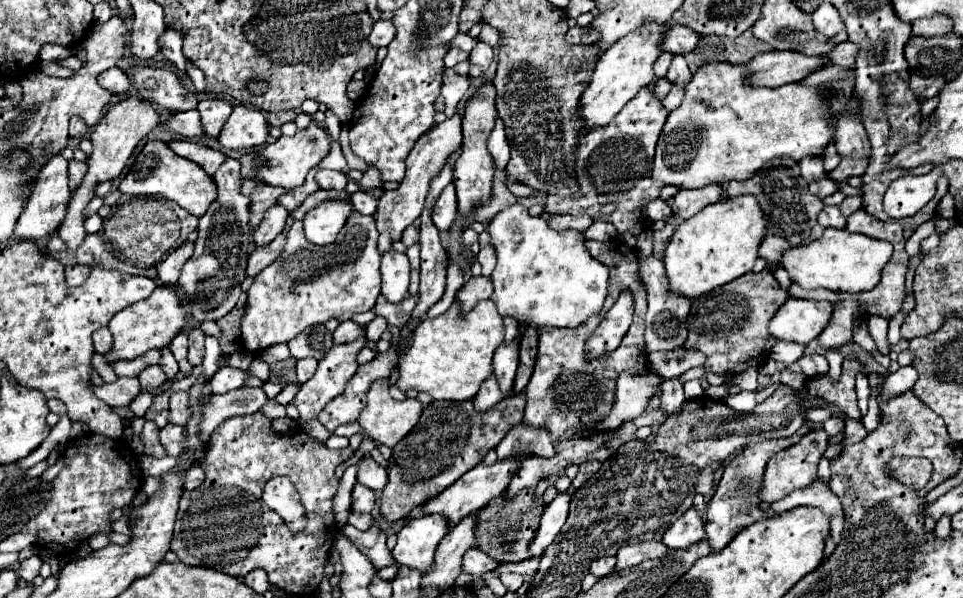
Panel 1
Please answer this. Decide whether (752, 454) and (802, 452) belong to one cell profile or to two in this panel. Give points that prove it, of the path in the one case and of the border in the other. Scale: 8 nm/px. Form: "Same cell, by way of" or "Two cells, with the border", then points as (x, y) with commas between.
Two cells, with the border (761, 501), (758, 492), (762, 485), (766, 464), (780, 450), (785, 450), (797, 444), (802, 439), (802, 436), (807, 434), (809, 429)

